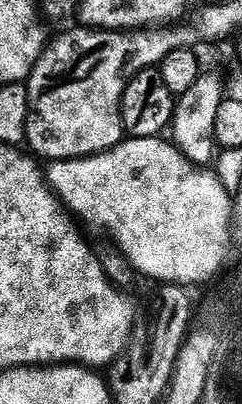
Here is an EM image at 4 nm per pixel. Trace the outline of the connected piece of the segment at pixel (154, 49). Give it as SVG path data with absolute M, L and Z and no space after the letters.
M154 27L149 31L77 28L71 33L60 34L51 45L43 48L25 86L30 105L26 115L24 141L35 149L33 152L39 158L47 157L50 163L74 161L77 157L94 157L97 153L107 153L122 142L122 96L128 83L140 71L161 66L164 58L178 49L178 37L174 37L170 27Z

